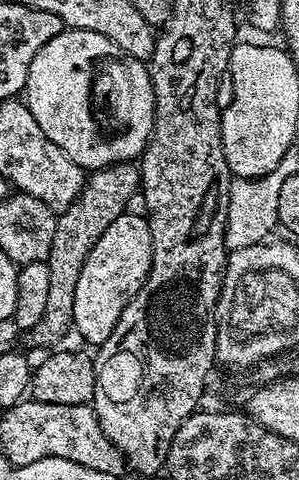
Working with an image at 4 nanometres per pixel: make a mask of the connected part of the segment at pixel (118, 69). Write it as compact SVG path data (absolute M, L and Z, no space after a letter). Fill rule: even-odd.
M63 28L56 36L52 36L52 40L48 40L48 44L44 44L44 48L40 48L36 56L32 56L32 64L28 68L26 77L24 101L32 116L36 116L36 124L40 124L40 132L44 132L44 136L48 136L52 144L59 146L76 165L86 172L103 170L104 167L114 166L118 162L134 162L141 159L146 145L150 143L150 136L154 133L154 89L147 63L143 59L128 56L112 40L108 40L108 36L100 36L100 32Z

